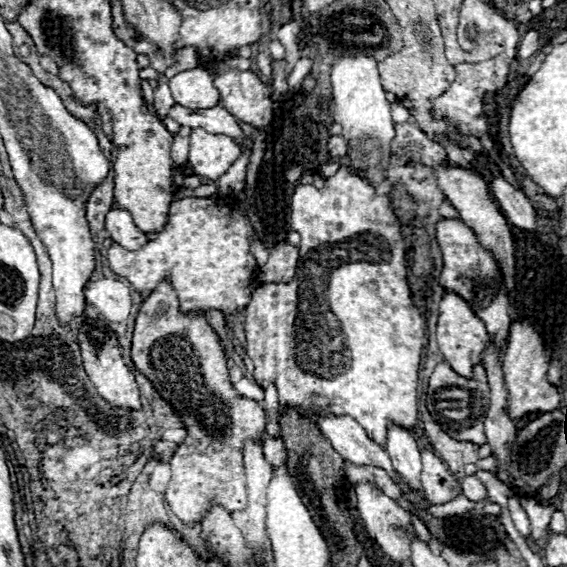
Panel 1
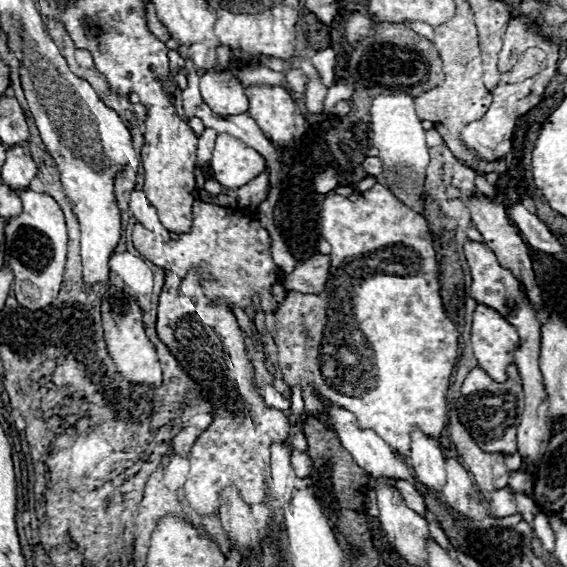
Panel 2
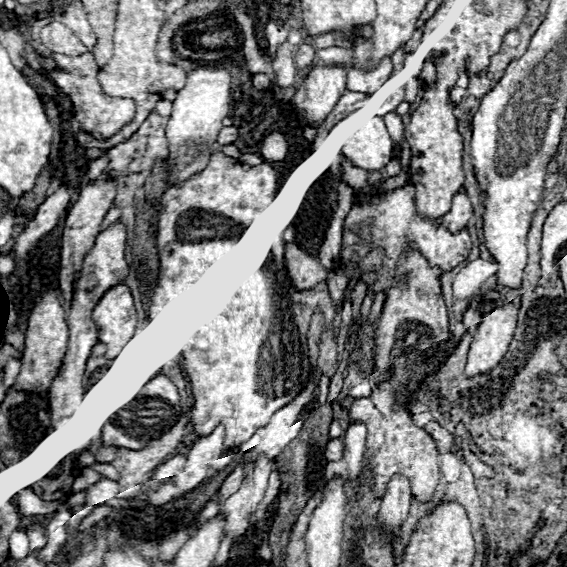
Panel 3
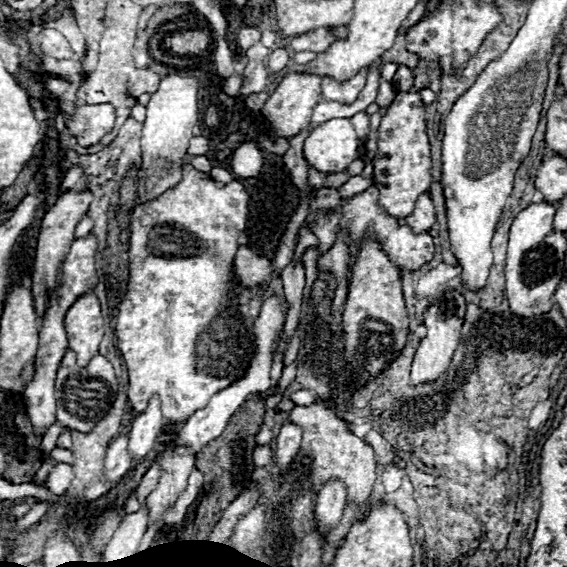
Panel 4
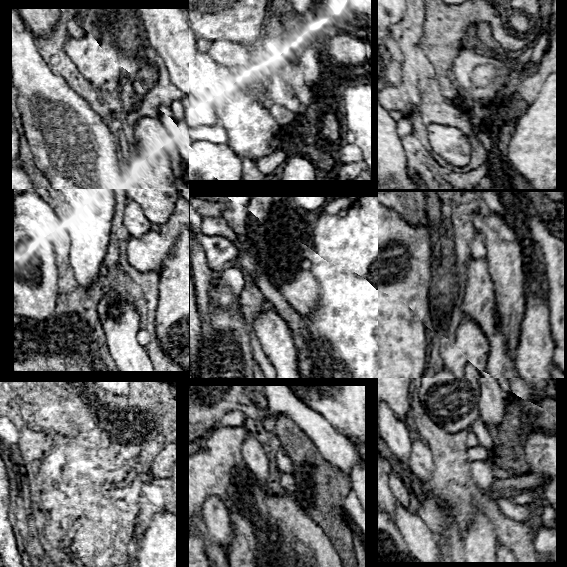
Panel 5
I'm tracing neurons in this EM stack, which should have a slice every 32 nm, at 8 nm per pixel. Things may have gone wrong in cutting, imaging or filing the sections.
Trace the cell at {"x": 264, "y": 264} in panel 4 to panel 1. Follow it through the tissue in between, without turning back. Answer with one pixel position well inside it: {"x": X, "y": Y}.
{"x": 281, "y": 261}

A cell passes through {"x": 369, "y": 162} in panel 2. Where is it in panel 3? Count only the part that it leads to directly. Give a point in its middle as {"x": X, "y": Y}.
{"x": 227, "y": 136}

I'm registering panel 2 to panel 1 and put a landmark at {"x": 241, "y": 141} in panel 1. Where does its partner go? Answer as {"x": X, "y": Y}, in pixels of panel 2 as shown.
{"x": 266, "y": 153}

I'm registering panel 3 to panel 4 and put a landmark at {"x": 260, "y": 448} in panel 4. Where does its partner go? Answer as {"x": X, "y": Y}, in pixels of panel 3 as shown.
{"x": 331, "y": 445}

